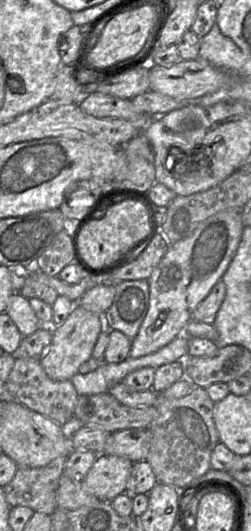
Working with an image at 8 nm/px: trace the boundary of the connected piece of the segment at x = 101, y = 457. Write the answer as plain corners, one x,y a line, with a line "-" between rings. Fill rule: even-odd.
98,454
82,482
85,489
99,500
111,501
117,495
126,493
132,466
133,462
128,458
109,454

